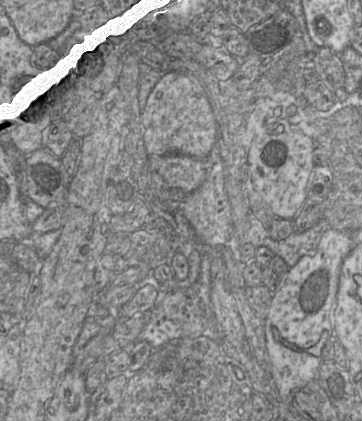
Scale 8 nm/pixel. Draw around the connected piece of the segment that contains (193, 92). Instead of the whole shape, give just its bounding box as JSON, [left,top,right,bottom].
[141,71,216,160]

